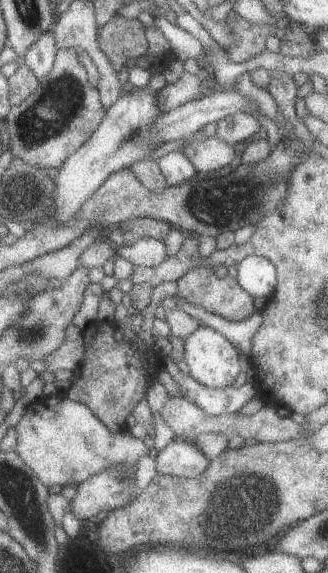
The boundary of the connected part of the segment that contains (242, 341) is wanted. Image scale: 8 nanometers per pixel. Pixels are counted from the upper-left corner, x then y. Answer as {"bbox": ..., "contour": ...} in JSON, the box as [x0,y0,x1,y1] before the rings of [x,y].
{"bbox":[173,294,261,356],"contour":[[[176,294],[173,296],[173,300],[175,309],[196,319],[200,325],[218,332],[230,342],[230,345],[234,348],[237,347],[242,356],[249,356],[252,336],[261,324],[260,311],[254,310],[246,319],[240,321],[228,321],[203,310],[201,307],[188,303]]]}

